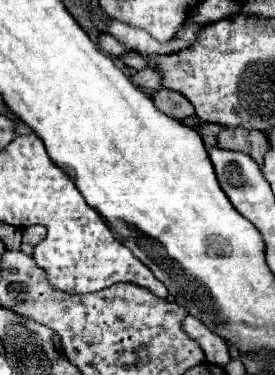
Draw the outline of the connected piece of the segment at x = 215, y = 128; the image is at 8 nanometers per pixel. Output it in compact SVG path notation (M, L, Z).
M202 122L202 124L200 124L198 132L200 132L206 148L216 146L216 136L218 136L218 132L220 132L222 128L224 128L224 126L220 126L220 124L210 124L210 122Z

